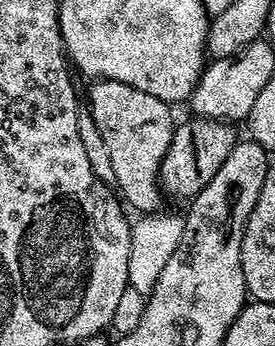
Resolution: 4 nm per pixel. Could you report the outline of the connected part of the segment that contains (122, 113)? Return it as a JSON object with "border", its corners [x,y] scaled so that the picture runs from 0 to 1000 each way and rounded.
{"border":[[[364,228],[327,243],[331,266],[309,286],[313,318],[331,324],[353,373],[367,373],[367,396],[382,408],[382,431],[396,431],[396,465],[411,465],[418,503],[415,538],[440,566],[444,584],[465,601],[495,598],[505,616],[564,616],[600,578],[596,555],[578,535],[578,491],[585,465],[629,408],[629,384],[644,364],[644,344],[622,335],[625,301],[553,280],[545,269],[513,269],[513,257],[484,257],[484,246],[455,246],[440,234]]]}

